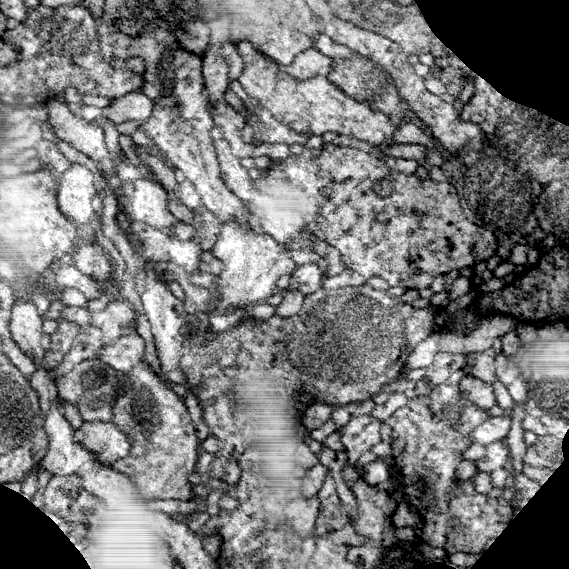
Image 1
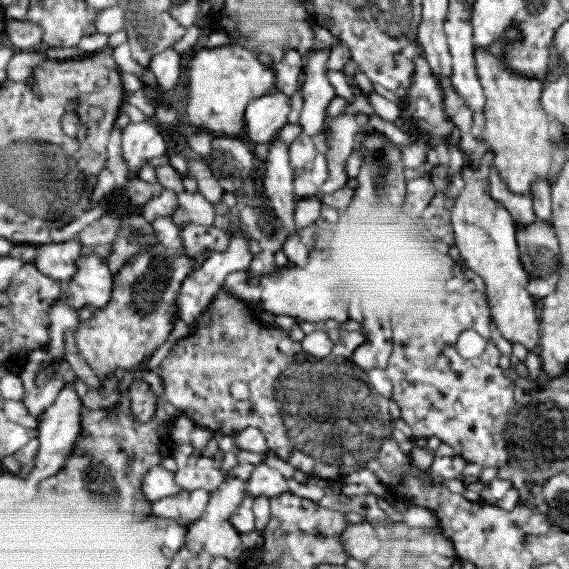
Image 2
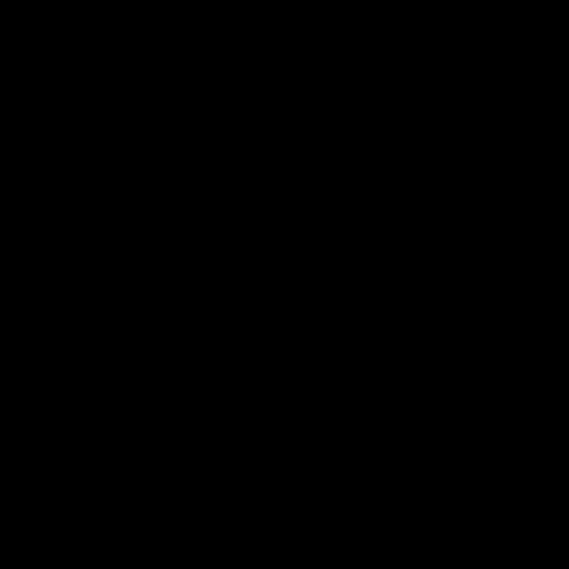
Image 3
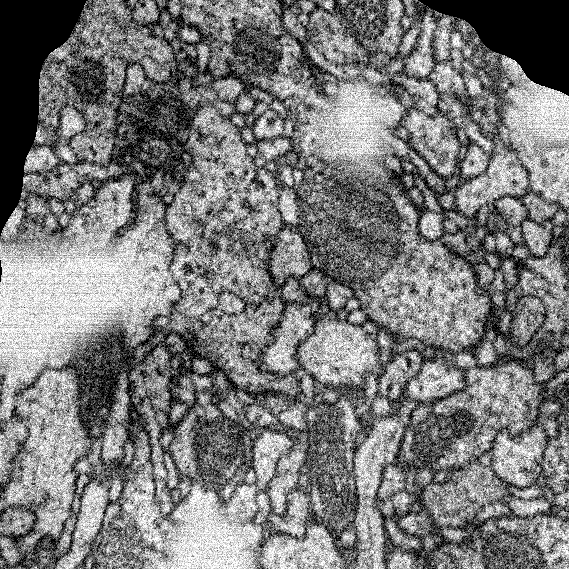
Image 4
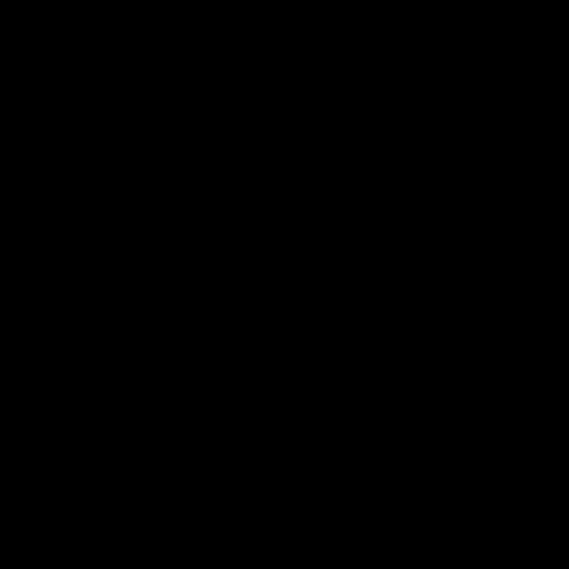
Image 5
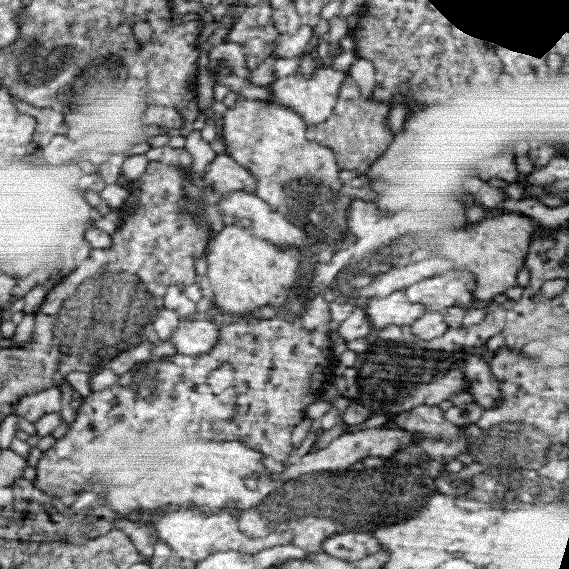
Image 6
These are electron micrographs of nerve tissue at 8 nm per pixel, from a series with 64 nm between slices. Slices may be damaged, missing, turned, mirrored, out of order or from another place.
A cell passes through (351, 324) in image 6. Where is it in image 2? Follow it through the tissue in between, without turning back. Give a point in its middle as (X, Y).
(341, 199)

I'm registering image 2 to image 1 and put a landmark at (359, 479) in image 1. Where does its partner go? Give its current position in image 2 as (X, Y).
(227, 508)

